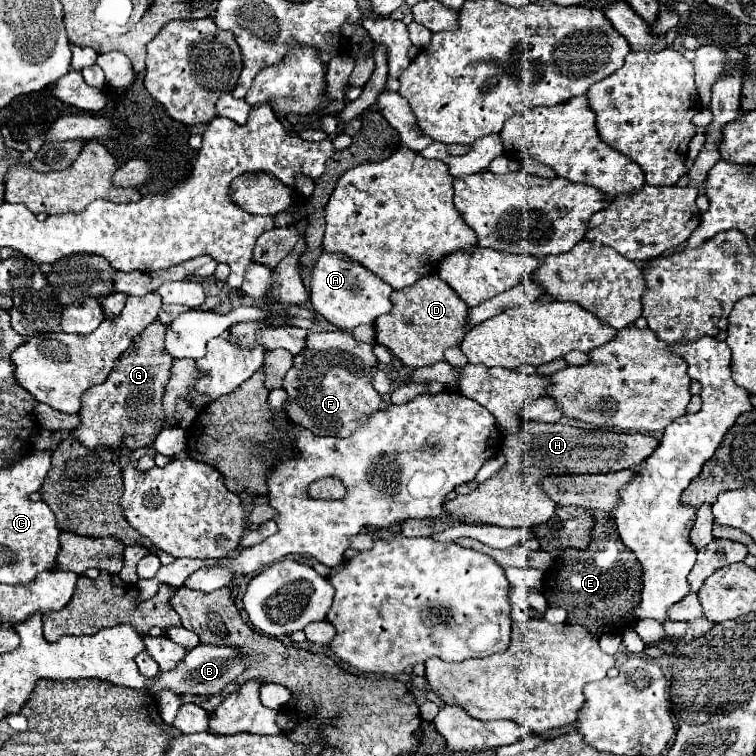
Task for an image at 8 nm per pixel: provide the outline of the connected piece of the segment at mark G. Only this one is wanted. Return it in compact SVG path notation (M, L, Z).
M154 321L134 341L134 349L128 349L122 357L118 357L110 377L88 389L82 397L82 425L74 429L74 437L82 441L86 447L98 447L106 445L110 449L138 449L150 445L158 435L158 417L162 417L162 389L164 383L170 379L170 365L172 357L166 355L164 349L164 337L166 337L166 325L160 321Z

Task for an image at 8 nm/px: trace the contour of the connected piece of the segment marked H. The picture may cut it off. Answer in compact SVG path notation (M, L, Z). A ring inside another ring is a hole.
M524 421L518 433L503 438L501 451L506 455L506 465L498 473L480 483L476 491L446 501L446 517L406 519L400 523L400 533L404 537L428 537L434 531L440 531L440 527L446 529L458 521L498 527L534 527L546 523L554 515L556 505L542 493L542 489L538 489L538 481L542 477L556 473L610 473L620 469L634 469L646 457L650 457L656 447L658 439L646 433L612 433L602 429L586 431L564 423Z

